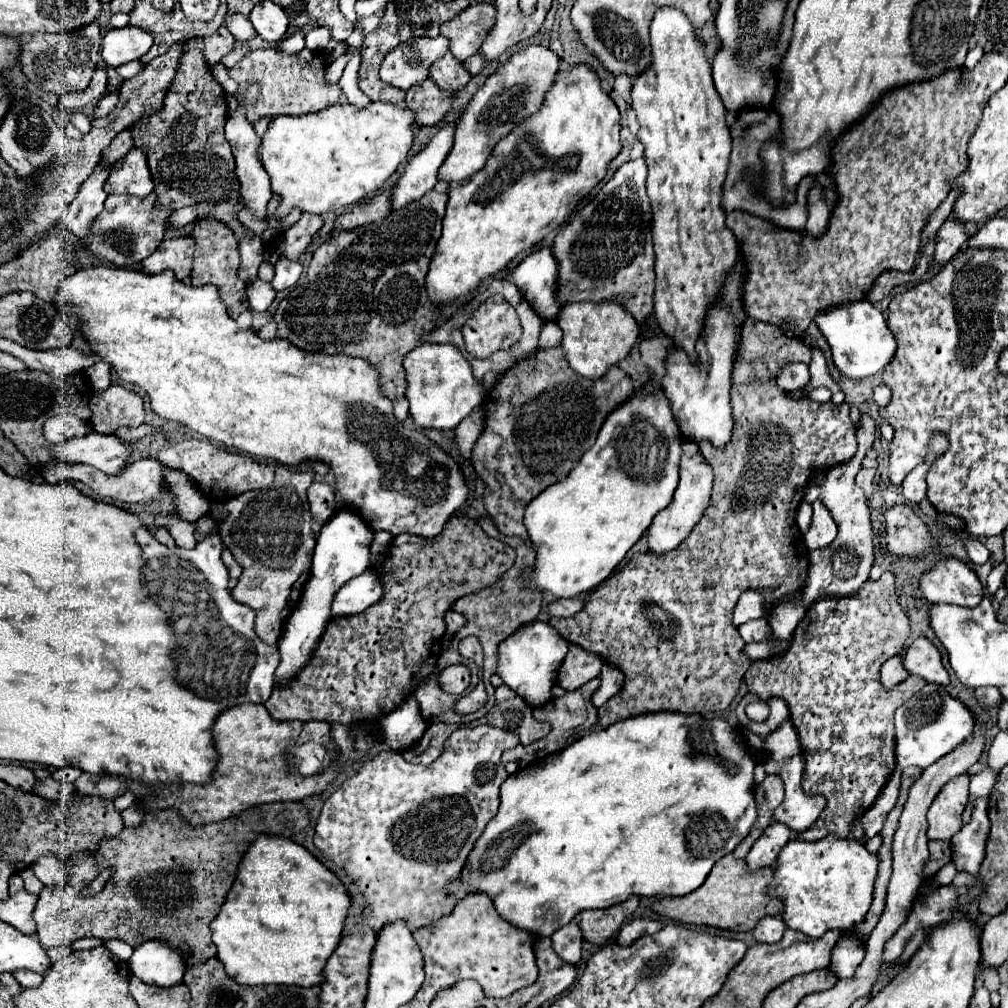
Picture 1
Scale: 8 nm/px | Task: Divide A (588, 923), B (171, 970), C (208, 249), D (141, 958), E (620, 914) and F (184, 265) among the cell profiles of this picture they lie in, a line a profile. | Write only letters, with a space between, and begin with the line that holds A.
A E
B D
C
F

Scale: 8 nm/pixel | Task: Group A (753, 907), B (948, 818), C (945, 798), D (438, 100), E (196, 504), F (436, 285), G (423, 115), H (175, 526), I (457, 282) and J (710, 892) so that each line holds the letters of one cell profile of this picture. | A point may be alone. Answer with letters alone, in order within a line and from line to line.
A J
B C
D G
E
F I
H

